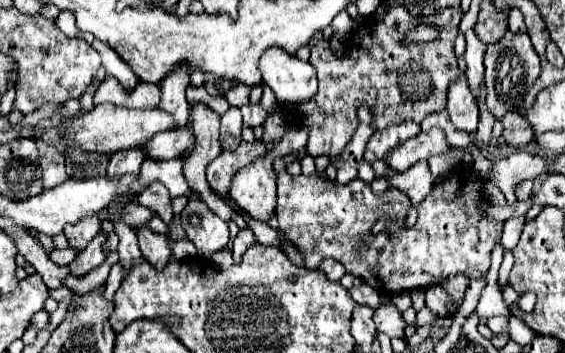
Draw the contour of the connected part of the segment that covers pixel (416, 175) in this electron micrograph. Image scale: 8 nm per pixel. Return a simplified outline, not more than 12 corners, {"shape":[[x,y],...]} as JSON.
{"shape":[[378,159],[376,177],[386,177],[392,187],[406,193],[412,209],[406,226],[414,225],[418,204],[434,187],[426,160],[398,173]]}

